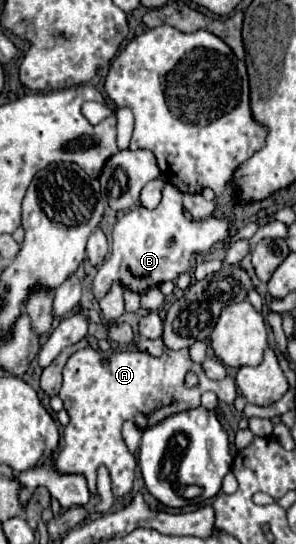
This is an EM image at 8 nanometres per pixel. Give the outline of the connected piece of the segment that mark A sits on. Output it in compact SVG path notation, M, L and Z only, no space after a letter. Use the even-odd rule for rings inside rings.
M93 348L75 352L63 368L63 386L59 398L71 416L71 424L63 432L63 450L55 458L55 468L61 474L83 474L91 494L97 494L97 468L105 466L111 474L115 500L121 502L133 488L135 480L135 458L127 450L121 428L123 422L133 422L139 430L157 426L165 418L199 408L203 390L213 390L221 402L233 404L237 390L233 378L211 380L205 376L201 364L189 358L189 348L165 350L159 358L139 352L125 350L103 354ZM193 370L199 376L199 386L185 388L183 378Z

